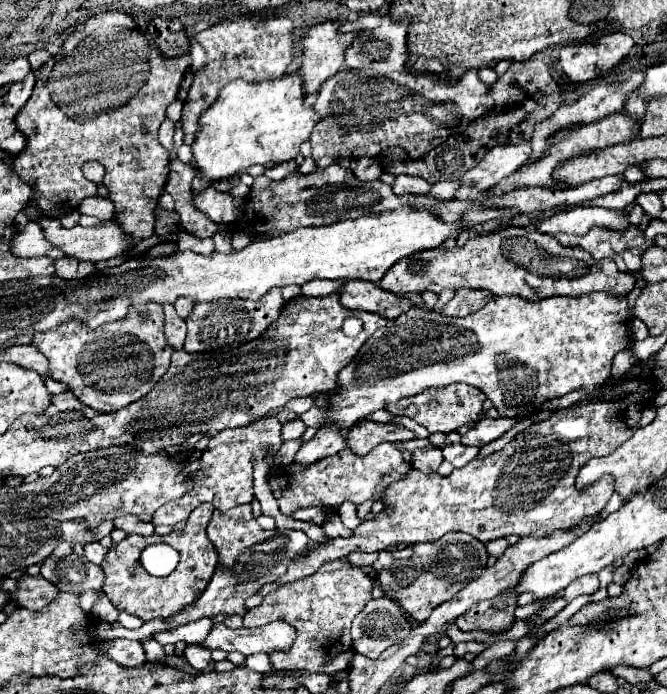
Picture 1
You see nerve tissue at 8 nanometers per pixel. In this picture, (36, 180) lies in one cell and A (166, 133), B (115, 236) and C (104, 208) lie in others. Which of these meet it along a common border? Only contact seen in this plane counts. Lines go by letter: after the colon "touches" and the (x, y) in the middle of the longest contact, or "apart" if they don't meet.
A: touches (159, 140)
B: touches (124, 231)
C: touches (113, 205)

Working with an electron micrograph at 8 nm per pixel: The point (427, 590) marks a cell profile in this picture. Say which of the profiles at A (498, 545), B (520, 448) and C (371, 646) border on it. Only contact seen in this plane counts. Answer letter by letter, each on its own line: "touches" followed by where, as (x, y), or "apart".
A: touches (486, 549)
B: touches (448, 533)
C: touches (402, 608)

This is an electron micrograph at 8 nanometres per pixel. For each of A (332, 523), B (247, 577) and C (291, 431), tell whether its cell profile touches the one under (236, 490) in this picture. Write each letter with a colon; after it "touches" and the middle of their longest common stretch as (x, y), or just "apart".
A: apart
B: touches (232, 507)
C: touches (281, 433)

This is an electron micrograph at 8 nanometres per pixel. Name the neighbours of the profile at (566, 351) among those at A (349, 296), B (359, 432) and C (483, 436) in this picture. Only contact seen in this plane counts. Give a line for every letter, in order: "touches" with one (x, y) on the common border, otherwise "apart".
A: touches (403, 313)
B: touches (355, 424)
C: touches (510, 417)

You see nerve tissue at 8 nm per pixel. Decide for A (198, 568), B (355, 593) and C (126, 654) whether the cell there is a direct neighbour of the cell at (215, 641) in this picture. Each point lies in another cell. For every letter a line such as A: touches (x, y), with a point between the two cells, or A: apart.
A: apart
B: touches (274, 621)
C: apart

